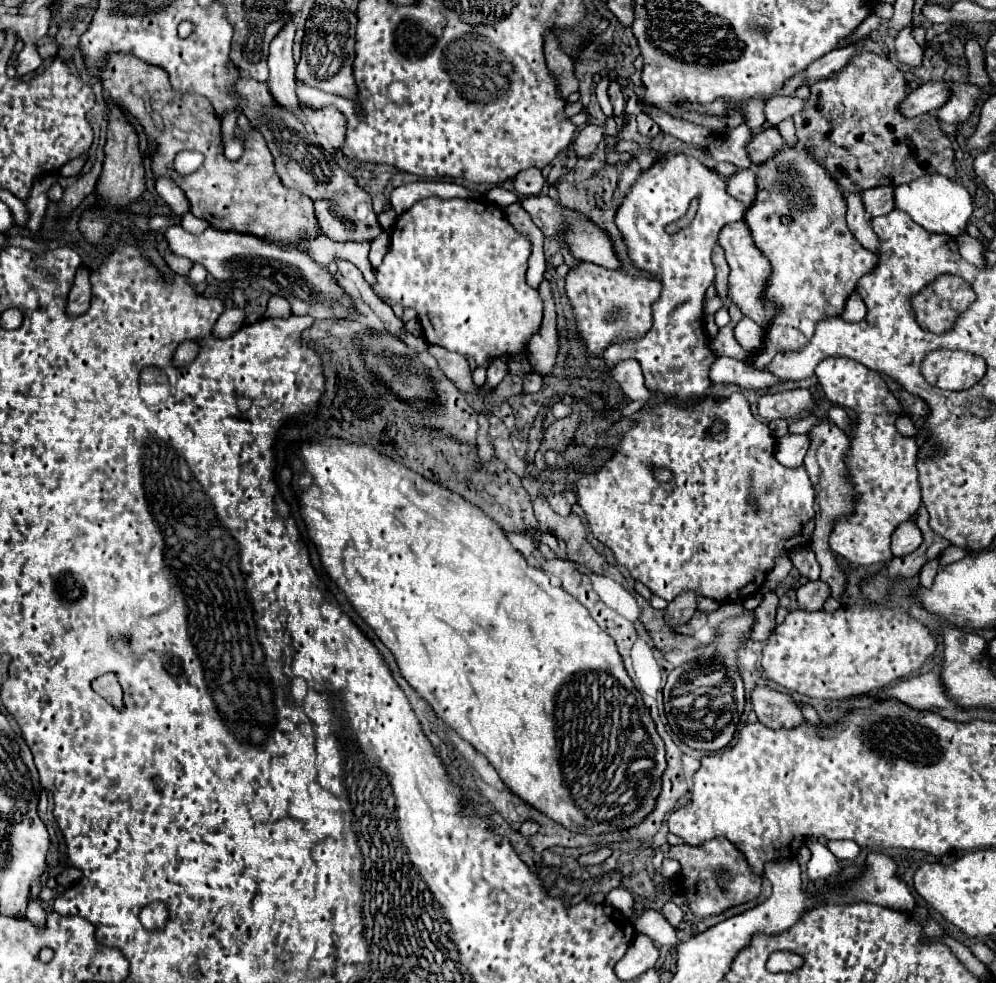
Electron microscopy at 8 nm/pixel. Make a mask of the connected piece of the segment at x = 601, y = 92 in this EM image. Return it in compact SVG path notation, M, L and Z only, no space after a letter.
M603 77L595 88L595 95L603 113L608 117L614 117L613 107L607 93L608 86L609 78Z

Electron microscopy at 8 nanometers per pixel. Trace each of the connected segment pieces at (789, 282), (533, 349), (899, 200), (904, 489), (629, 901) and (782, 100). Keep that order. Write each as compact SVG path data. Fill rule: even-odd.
M783 148L777 156L773 156L773 160L761 164L757 172L757 188L755 204L747 208L743 220L751 228L755 246L771 262L771 276L767 278L763 296L765 302L775 304L775 316L765 332L763 346L749 358L747 364L757 370L767 370L775 354L805 348L815 334L817 320L841 316L845 302L857 290L861 276L871 272L879 260L853 240L853 234L845 224L845 198L841 196L841 190L833 184L821 164L813 164L809 156L805 156L803 148ZM783 214L793 218L791 226L781 224Z
M543 280L539 284L539 294L545 302L545 312L543 312L543 324L541 330L531 338L527 346L527 356L529 364L535 372L539 372L543 378L551 376L555 368L555 358L557 358L557 314L555 314L555 300L553 300L553 290L549 280Z
M941 174L921 176L913 182L897 186L895 188L895 208L907 212L925 230L939 232L939 234L951 234L953 238L965 234L967 222L973 214L973 202L971 202L967 188L957 182L951 182L949 178Z
M825 358L815 368L815 374L831 402L857 410L859 416L859 422L853 424L853 440L847 454L857 506L853 516L835 524L829 539L831 550L861 566L887 562L893 558L889 548L893 530L909 520L921 504L921 486L915 466L919 444L897 432L895 418L901 414L901 404L891 396L885 380L877 372L853 360Z
M613 888L607 894L607 904L611 904L613 908L617 908L619 912L623 912L625 916L633 914L633 896L625 890L625 888Z
M773 96L773 100L765 104L765 118L769 120L769 124L779 124L781 120L795 116L797 112L803 112L805 106L807 100L797 96Z

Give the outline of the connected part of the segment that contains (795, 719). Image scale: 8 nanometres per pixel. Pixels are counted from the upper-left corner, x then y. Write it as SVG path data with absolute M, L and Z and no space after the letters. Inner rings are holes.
M755 686L751 704L759 722L769 728L795 728L805 720L793 698L771 686Z

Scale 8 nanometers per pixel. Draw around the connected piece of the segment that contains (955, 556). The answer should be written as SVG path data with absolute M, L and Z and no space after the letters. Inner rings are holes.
M955 546L945 548L945 552L939 556L939 568L945 568L949 562L957 562L957 560L961 560L965 554L967 554L965 550L955 548Z

